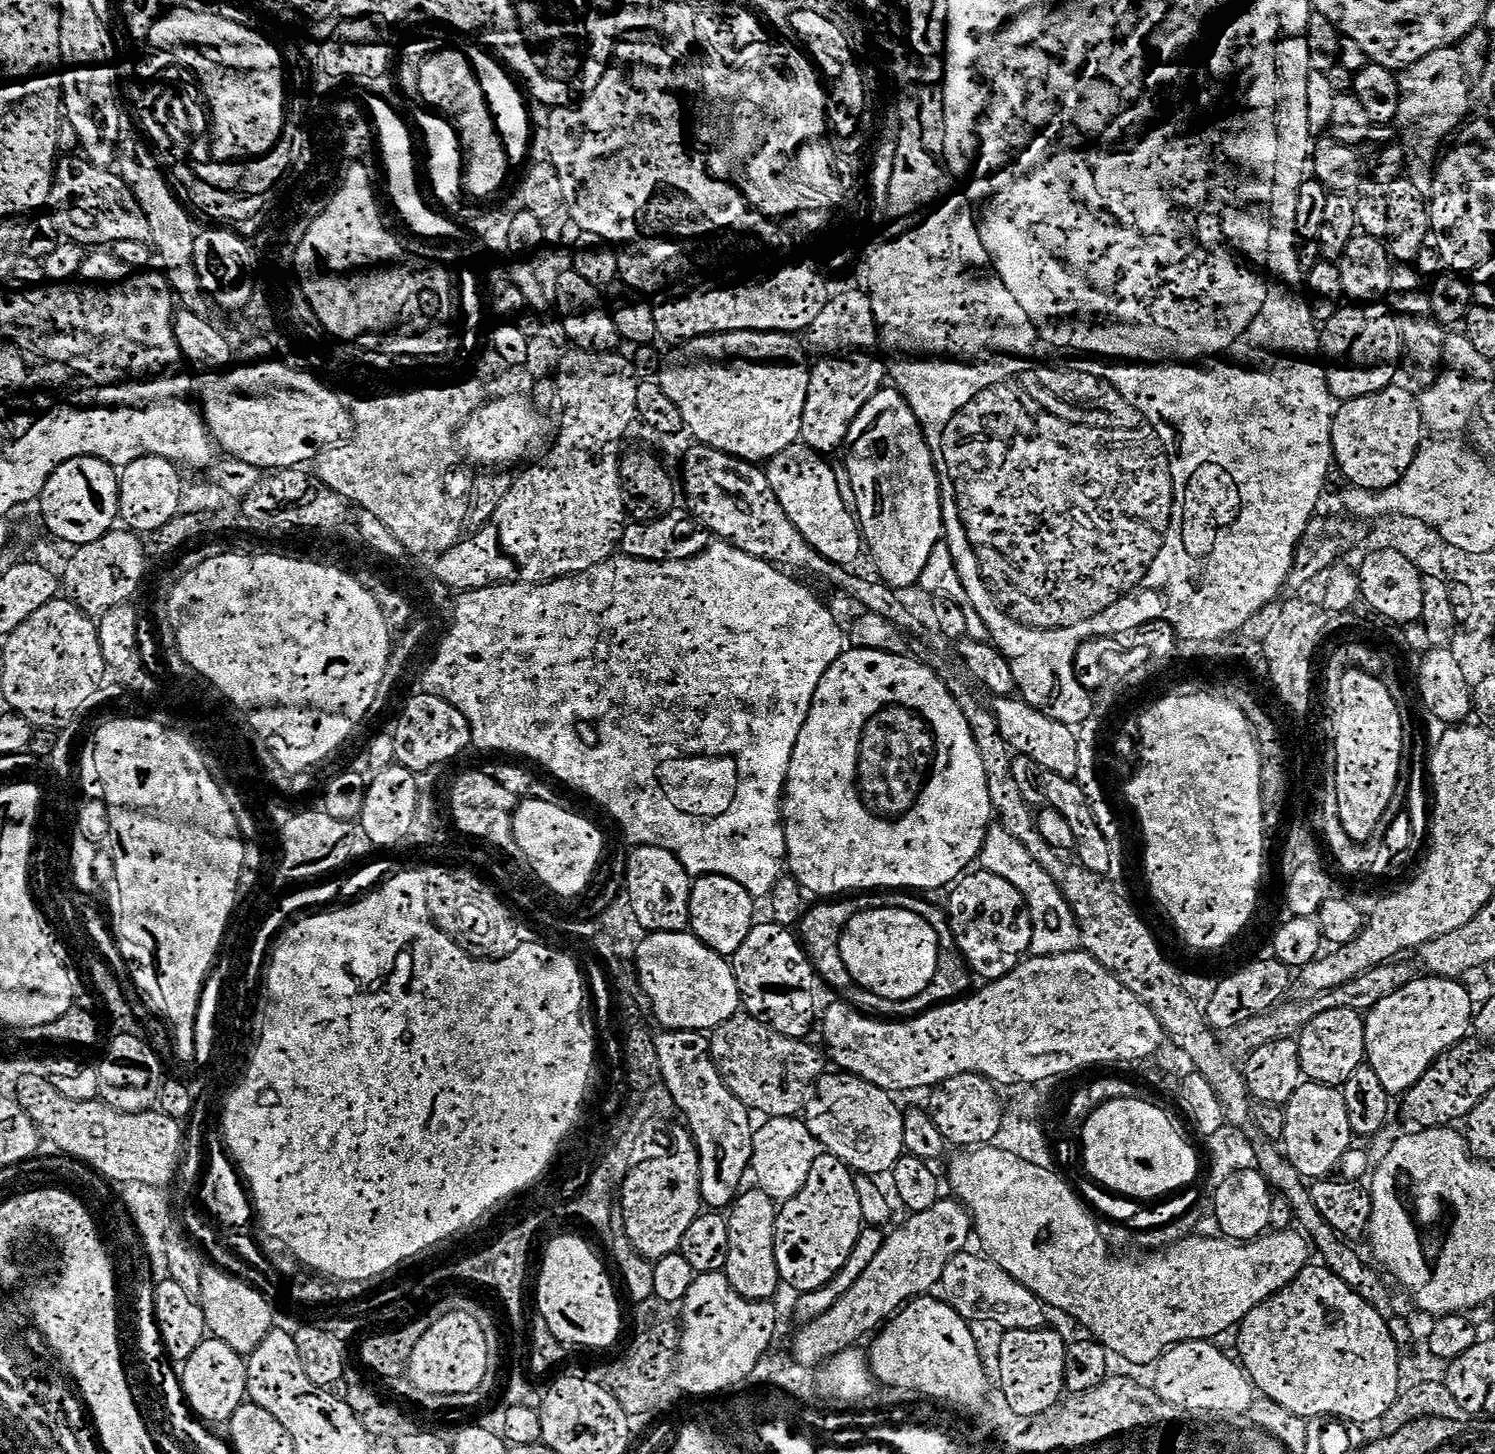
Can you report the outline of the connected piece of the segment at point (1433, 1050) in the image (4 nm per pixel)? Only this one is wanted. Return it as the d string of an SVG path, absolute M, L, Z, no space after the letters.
M1429 975L1428 980L1411 980L1402 990L1382 998L1367 1013L1366 1064L1378 1074L1382 1086L1390 1094L1405 1094L1431 1070L1441 1055L1469 1039L1474 1028L1472 996L1460 980L1445 980Z

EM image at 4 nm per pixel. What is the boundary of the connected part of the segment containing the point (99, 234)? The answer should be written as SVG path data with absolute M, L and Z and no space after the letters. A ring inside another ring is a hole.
M80 154L65 160L63 157L57 163L47 207L61 233L77 244L111 246L125 240L149 243L152 239L150 222L146 222L146 214L142 214L142 206L138 206L130 186L115 171L100 168Z

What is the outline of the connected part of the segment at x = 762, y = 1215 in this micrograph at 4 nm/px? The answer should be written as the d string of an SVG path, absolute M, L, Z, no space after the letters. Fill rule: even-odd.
M741 1191L727 1213L728 1229L730 1230L730 1254L726 1258L724 1275L730 1286L742 1294L747 1300L773 1299L779 1288L782 1288L778 1262L776 1261L776 1217L778 1215L777 1201L771 1199L768 1193Z

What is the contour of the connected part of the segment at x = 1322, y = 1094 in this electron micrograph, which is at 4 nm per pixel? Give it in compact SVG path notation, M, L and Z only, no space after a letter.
M1301 1083L1284 1108L1286 1128L1282 1139L1282 1148L1289 1164L1293 1164L1305 1181L1315 1182L1331 1177L1339 1169L1343 1156L1354 1148L1354 1133L1350 1124L1350 1111L1347 1100L1339 1087L1330 1084Z

